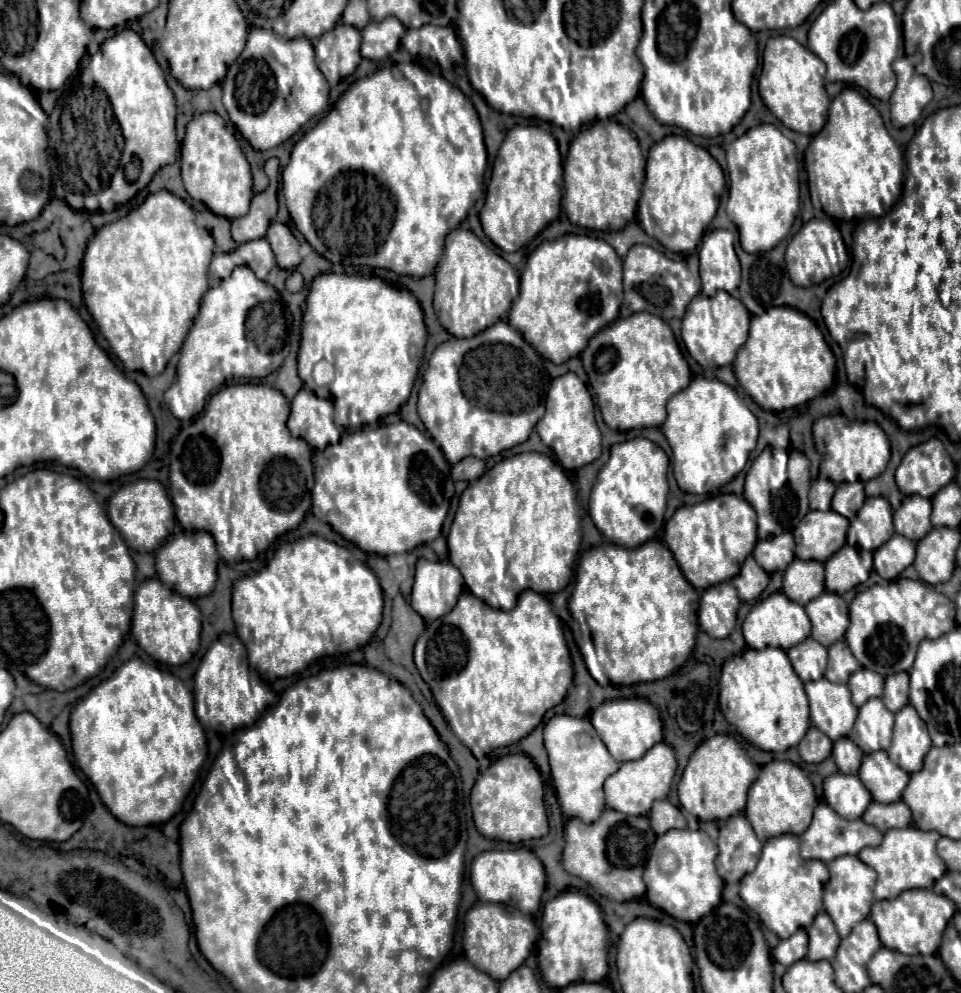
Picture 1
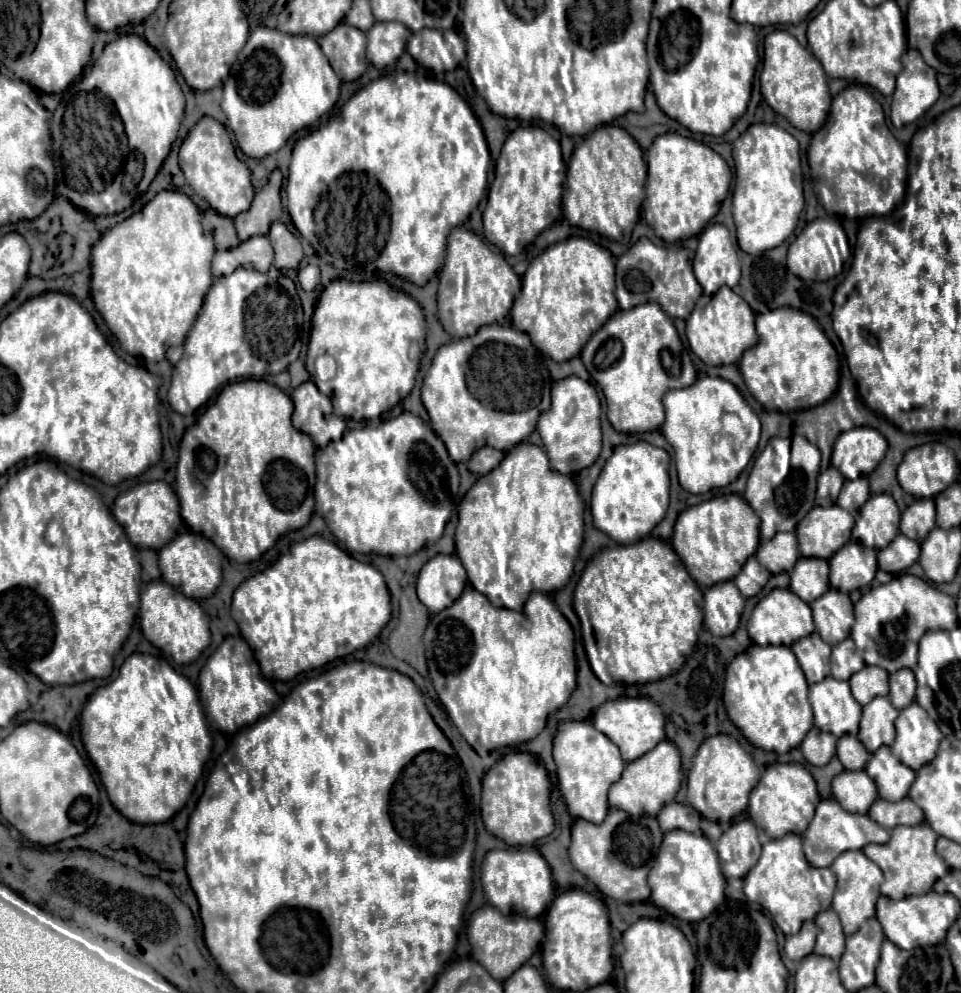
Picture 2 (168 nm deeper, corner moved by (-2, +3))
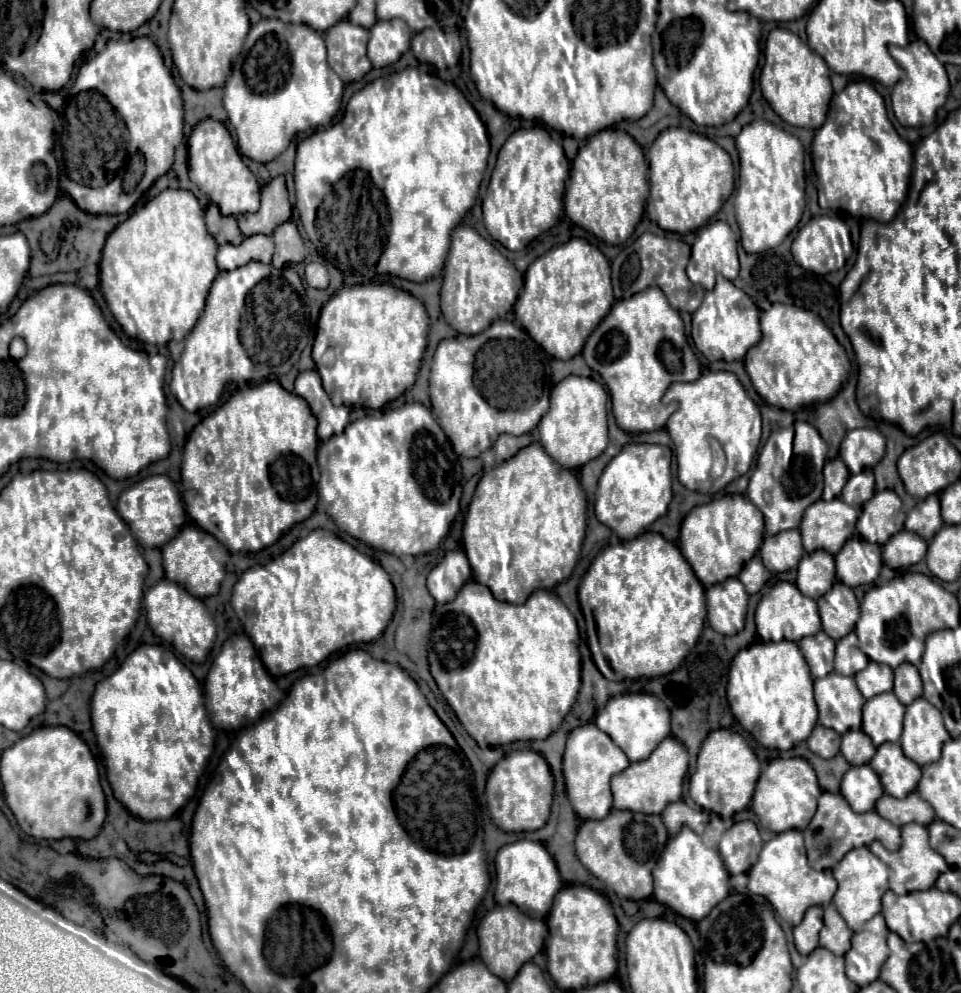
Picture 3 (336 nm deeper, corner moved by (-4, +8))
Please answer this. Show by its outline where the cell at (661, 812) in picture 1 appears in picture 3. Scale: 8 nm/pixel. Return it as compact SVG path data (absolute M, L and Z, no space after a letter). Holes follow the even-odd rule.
M678 800L674 804L668 804L666 810L662 812L662 822L666 824L670 836L678 834L682 826L690 826L692 830L696 830L698 834L702 834L704 830L704 822L700 820L700 814L696 814L686 802Z

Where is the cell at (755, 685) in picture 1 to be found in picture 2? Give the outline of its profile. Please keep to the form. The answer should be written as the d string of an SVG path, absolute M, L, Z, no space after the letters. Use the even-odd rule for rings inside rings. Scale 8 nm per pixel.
M754 645L736 655L726 667L724 705L730 721L758 749L786 753L800 745L812 729L812 707L808 703L808 683L790 647Z

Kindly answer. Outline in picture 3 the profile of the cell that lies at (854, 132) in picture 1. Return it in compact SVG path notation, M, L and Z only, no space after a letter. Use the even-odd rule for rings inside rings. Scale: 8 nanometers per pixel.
M856 80L832 98L828 118L814 134L812 162L832 210L890 222L908 192L912 146L894 130L876 88L866 80Z

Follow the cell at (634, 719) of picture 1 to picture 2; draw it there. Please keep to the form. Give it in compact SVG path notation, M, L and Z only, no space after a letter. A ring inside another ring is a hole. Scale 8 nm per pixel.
M620 697L614 701L606 701L596 709L592 723L620 749L624 761L634 761L636 757L642 757L644 753L648 753L648 749L654 749L666 737L662 709L648 697Z

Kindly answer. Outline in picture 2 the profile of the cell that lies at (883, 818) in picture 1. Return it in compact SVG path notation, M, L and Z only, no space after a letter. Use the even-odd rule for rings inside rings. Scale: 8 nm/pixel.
M908 797L896 803L878 799L870 807L868 817L872 817L884 829L894 829L896 825L920 825L924 821L922 809Z

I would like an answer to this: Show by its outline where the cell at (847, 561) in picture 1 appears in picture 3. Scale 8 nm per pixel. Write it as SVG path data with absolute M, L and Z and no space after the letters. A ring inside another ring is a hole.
M854 534L834 556L836 578L850 588L874 582L882 568L880 552L882 548L878 544L868 544L862 536Z

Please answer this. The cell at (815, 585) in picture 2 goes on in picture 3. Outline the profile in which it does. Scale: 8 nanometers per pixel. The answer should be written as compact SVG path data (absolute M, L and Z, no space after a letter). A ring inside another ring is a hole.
M828 552L804 554L798 564L796 576L798 590L808 598L818 600L832 588L832 584L834 584L834 556L830 556Z

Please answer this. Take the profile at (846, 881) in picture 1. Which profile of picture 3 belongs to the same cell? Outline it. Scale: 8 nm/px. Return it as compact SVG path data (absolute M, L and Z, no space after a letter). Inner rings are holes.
M854 848L850 850L836 866L834 866L834 878L838 882L838 890L834 894L834 906L846 920L846 924L854 930L860 932L864 924L880 912L880 900L884 892L888 890L888 866L876 858L868 848Z

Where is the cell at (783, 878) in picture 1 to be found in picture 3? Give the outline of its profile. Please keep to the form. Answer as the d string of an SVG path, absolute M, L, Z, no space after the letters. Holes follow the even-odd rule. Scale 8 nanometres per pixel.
M786 830L768 840L762 846L758 862L748 870L748 878L748 890L752 894L764 896L774 906L778 916L794 926L802 922L802 916L808 908L826 906L836 894L836 880L832 876L832 870L816 872L808 866L802 832L798 830Z

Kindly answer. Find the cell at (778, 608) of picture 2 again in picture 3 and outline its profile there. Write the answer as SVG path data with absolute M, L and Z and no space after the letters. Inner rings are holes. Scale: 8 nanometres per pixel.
M778 582L768 594L762 596L762 600L756 606L756 630L764 642L780 640L798 642L806 636L814 636L816 632L822 630L818 606L808 596L802 596L792 582Z

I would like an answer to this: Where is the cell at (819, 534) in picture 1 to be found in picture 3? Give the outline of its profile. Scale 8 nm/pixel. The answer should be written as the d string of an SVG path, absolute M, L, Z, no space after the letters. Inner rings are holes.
M834 498L830 502L818 500L810 504L800 524L804 550L826 550L830 554L836 554L852 536L856 520L858 512L840 498Z

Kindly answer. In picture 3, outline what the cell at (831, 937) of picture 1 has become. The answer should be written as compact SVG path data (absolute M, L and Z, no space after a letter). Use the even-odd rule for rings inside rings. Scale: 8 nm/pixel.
M828 904L824 908L824 928L820 930L820 946L828 948L836 956L842 956L850 950L850 938L852 930L842 920L838 910L832 904Z

